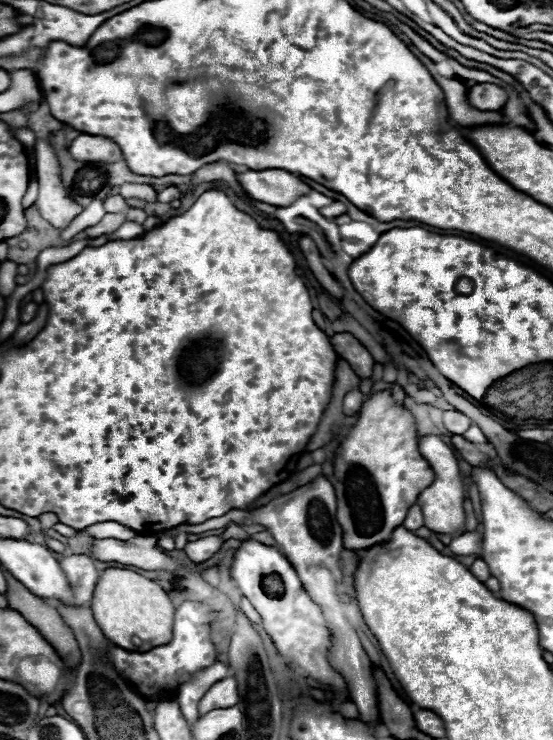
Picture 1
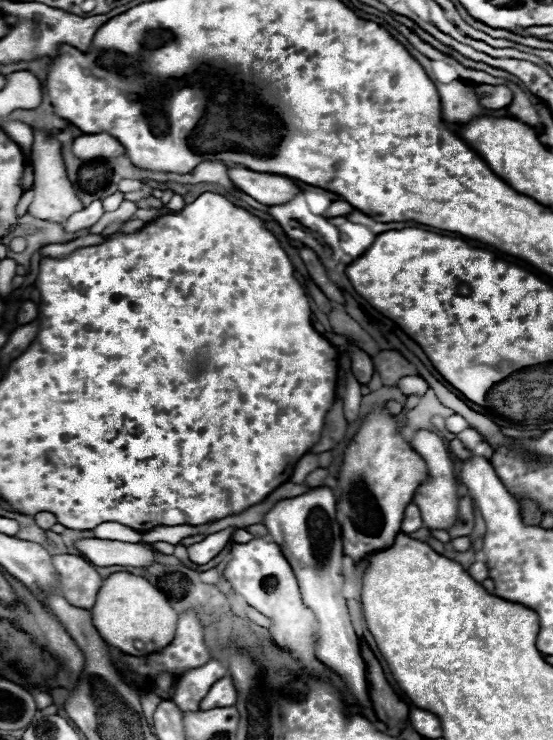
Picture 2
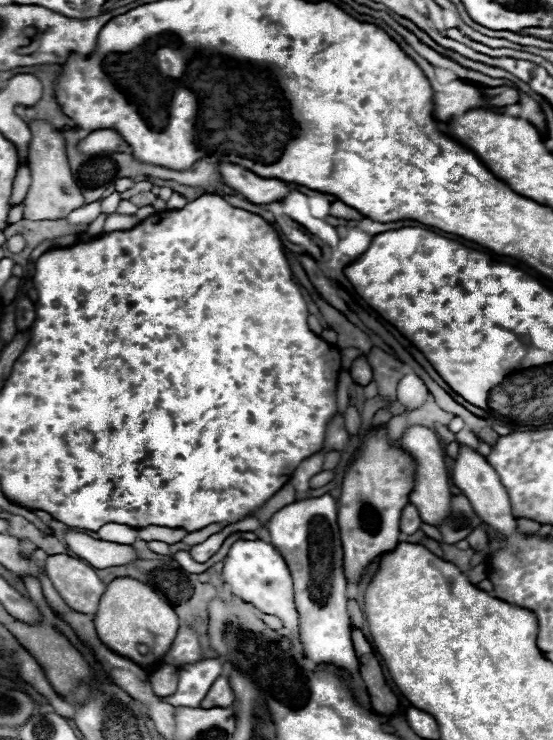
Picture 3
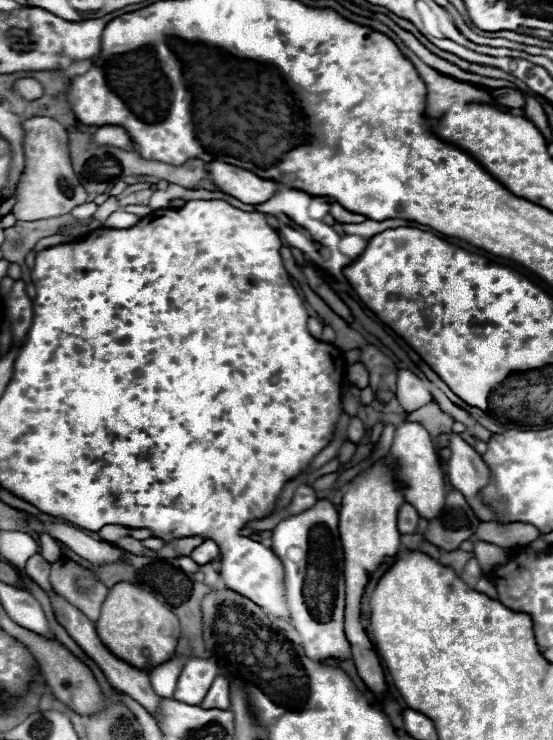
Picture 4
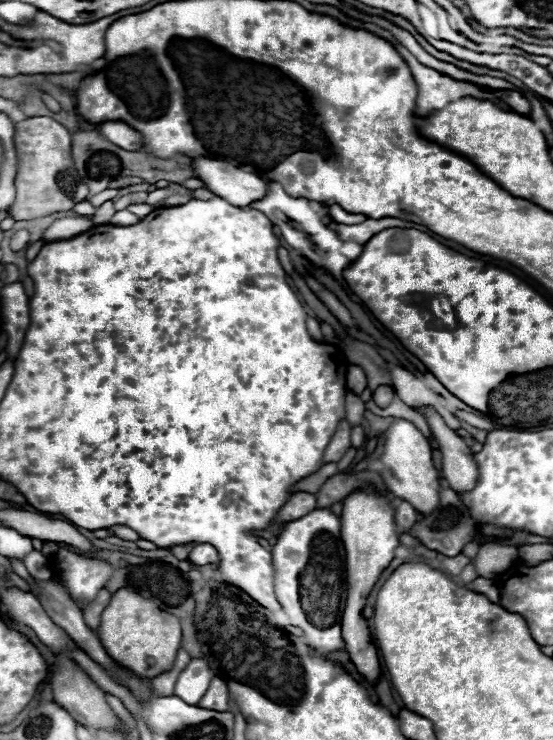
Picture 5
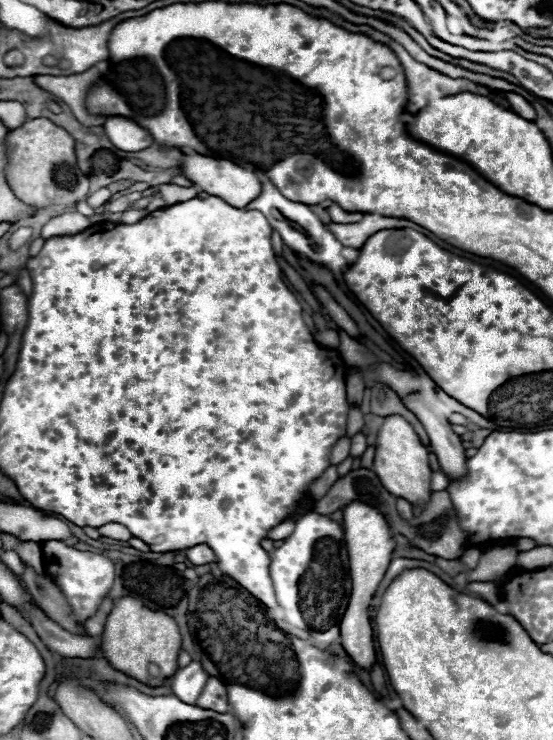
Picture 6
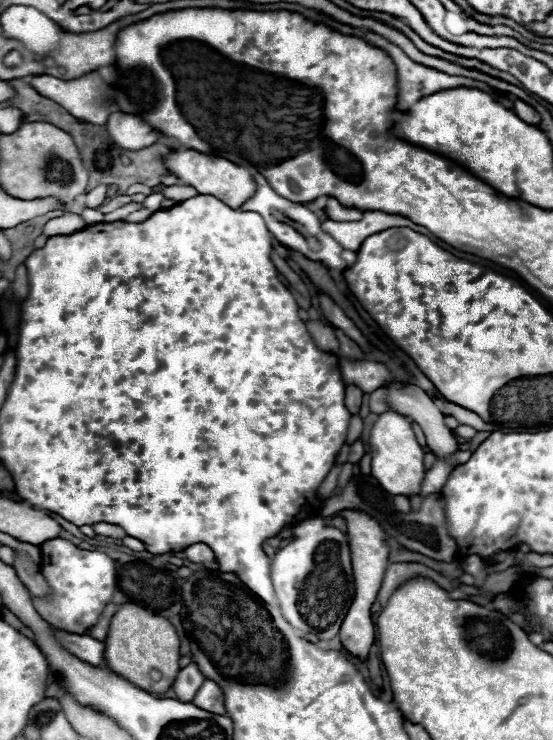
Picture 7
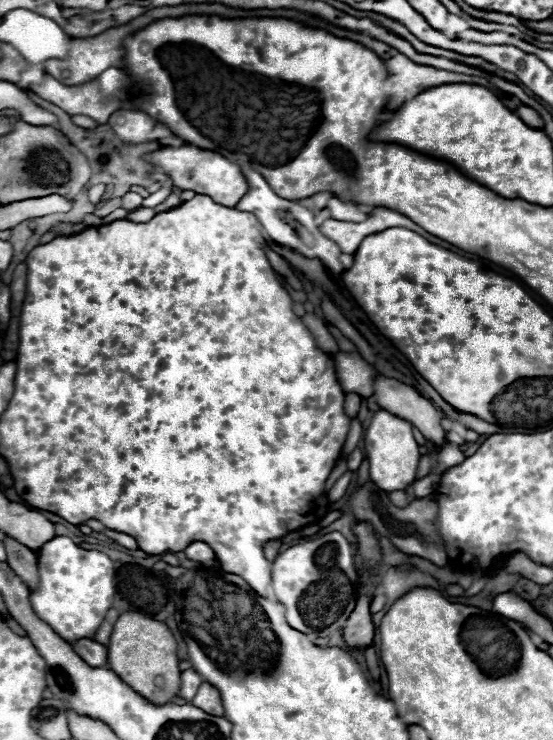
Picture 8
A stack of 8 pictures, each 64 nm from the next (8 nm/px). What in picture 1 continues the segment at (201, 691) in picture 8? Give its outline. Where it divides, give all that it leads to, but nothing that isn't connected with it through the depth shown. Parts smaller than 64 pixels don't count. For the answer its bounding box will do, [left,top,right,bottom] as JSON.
[198,676,240,716]

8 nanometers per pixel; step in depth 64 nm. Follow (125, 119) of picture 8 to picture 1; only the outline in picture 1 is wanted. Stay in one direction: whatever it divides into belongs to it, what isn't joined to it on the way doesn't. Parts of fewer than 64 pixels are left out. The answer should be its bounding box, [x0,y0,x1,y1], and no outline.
[70,134,122,164]

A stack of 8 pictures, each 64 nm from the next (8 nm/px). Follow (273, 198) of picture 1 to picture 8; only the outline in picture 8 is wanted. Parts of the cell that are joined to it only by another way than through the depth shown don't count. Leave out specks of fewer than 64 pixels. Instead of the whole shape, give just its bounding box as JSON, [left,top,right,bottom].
[148,146,248,208]

